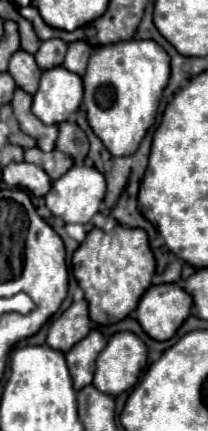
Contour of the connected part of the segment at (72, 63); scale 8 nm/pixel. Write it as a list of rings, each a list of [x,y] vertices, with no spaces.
[[[85,41],[69,43],[69,49],[67,49],[67,57],[65,57],[63,67],[69,69],[69,71],[73,71],[73,73],[77,73],[77,75],[85,75],[89,55],[91,55],[89,43],[85,43]]]

